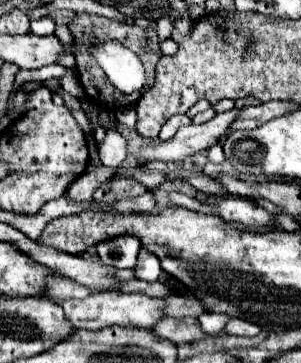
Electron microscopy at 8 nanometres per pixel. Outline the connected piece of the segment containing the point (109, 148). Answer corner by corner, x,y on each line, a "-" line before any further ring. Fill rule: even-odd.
108,133
106,139
98,145
102,165
120,167
126,159
126,141
120,133

